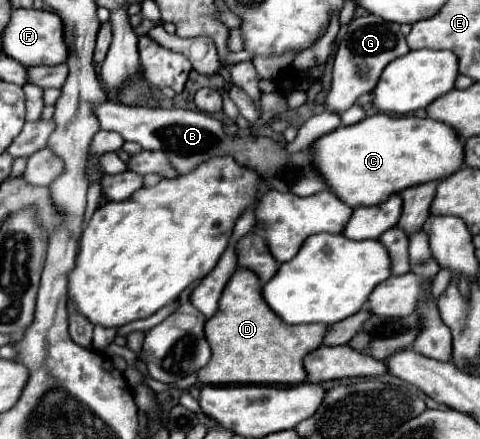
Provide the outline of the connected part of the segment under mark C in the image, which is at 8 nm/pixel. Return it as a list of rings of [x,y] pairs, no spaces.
[[[378,113],[356,125],[326,133],[314,141],[314,165],[330,181],[330,189],[350,207],[378,205],[404,189],[442,181],[464,165],[464,139],[446,123],[430,117],[388,117]]]

